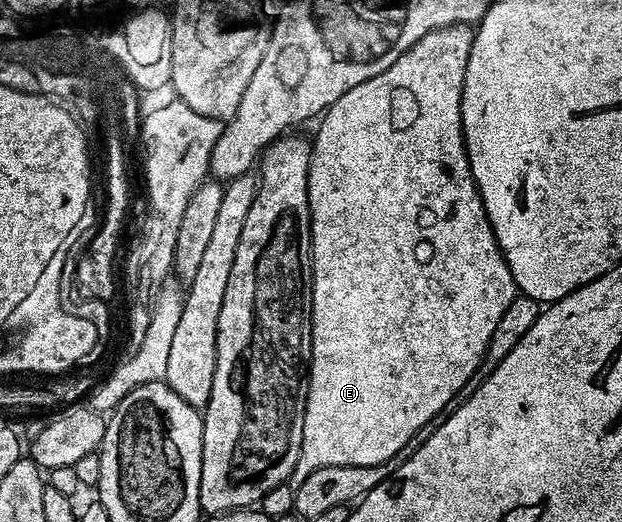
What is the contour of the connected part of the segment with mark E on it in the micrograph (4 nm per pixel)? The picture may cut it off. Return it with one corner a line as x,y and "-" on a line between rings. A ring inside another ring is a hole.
451,24
447,28
427,32
427,36
423,36
423,40
411,44
411,48
407,48
407,52
403,52
403,56
399,56
399,60
395,60
395,64
391,64
391,68
379,72
379,76
371,76
371,80
363,80
363,84
355,84
355,88
351,88
351,92
343,92
343,96
339,96
339,100
335,100
335,104
331,104
329,109
324,111
323,117
320,119
320,122
322,121
321,127
318,128
317,135
312,135
311,164
307,176
307,196
309,197
309,223
311,224
311,236
313,237
313,335
311,336
313,358
309,361
309,391
305,401
303,444
299,452
299,460
295,464
293,474
289,477
287,483
293,490
297,490
299,484
303,484
303,480
307,480
307,476
311,476
311,472
319,472
319,468
366,466
367,464
379,464
391,460
391,456
395,456
399,452
399,448
403,448
403,444
407,444
407,440
411,440
411,436
415,436
415,432
419,432
419,428
423,428
423,424
427,424
439,411
446,409
450,405
448,402
453,397
456,399
460,395
463,384
467,384
467,380
471,380
471,376
479,368
479,364
487,352
491,332
495,332
503,312
507,312
507,308
511,308
511,300
519,297
517,285
511,276
511,268
495,240
495,232
491,228
489,217
483,208
483,200
479,196
477,185
473,182
471,164
467,160
467,152
465,151
465,137
461,127
461,97
463,96
463,80
467,76
467,60
471,56
474,33
474,27
470,24

